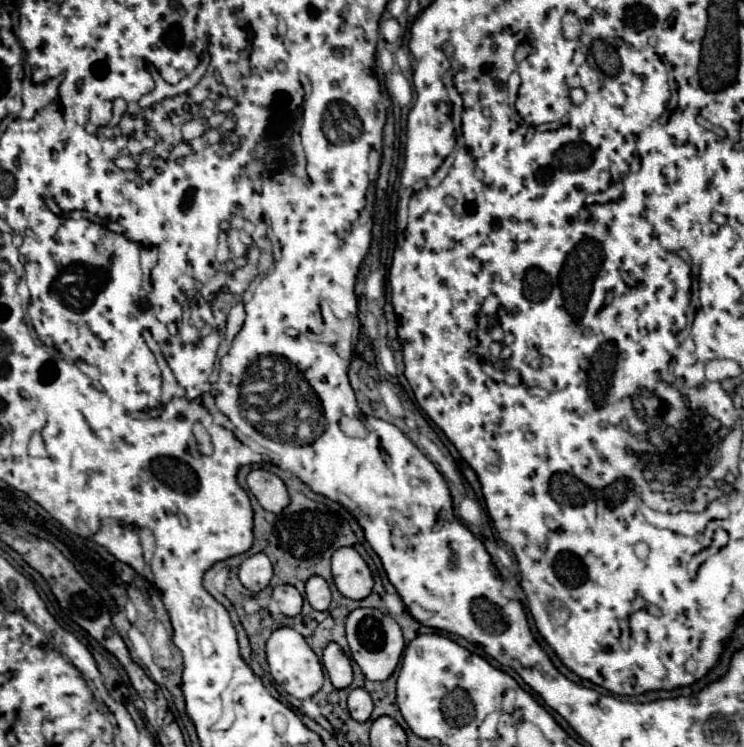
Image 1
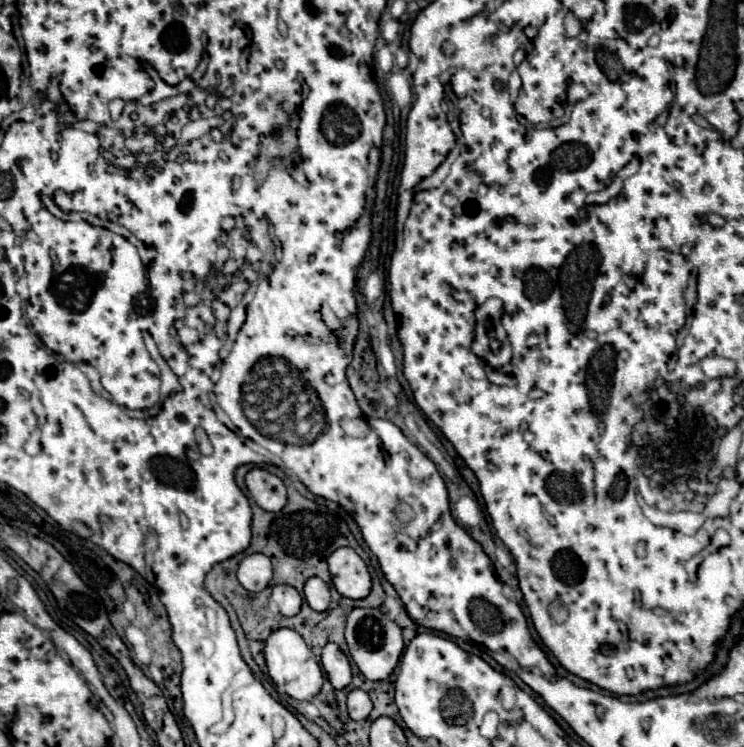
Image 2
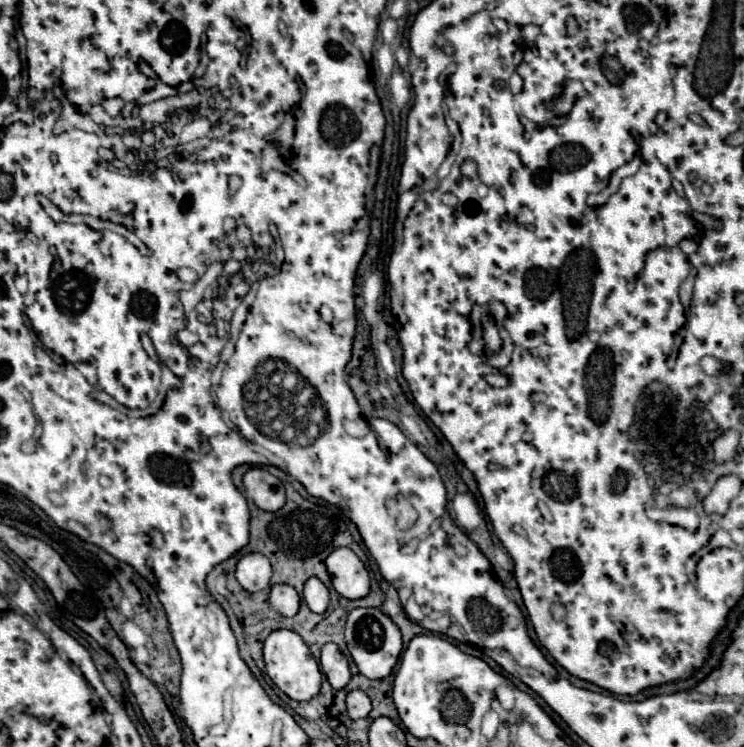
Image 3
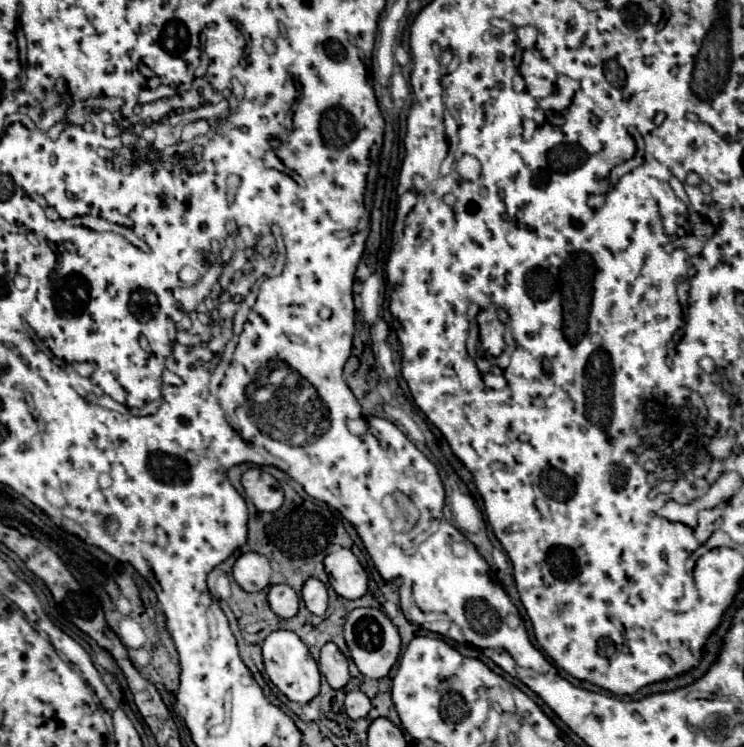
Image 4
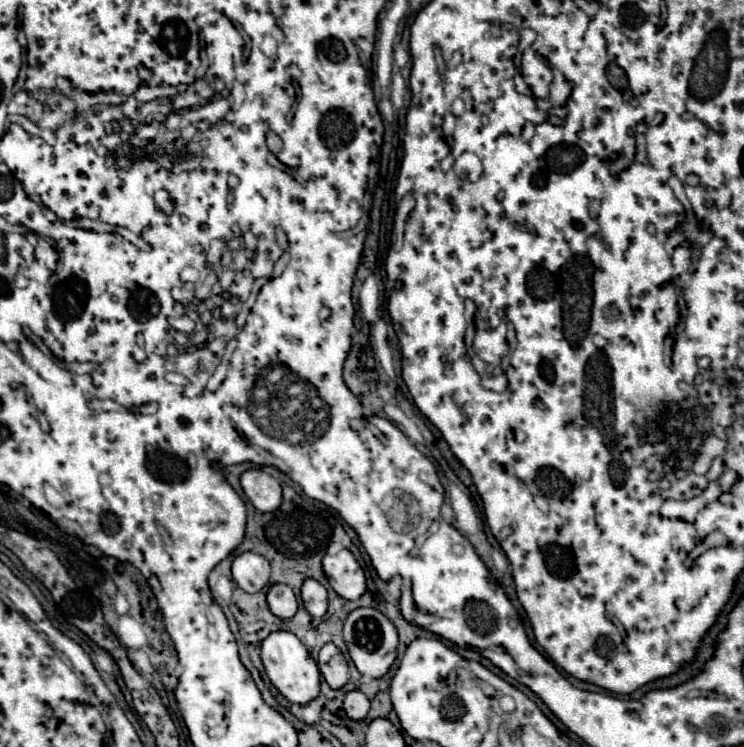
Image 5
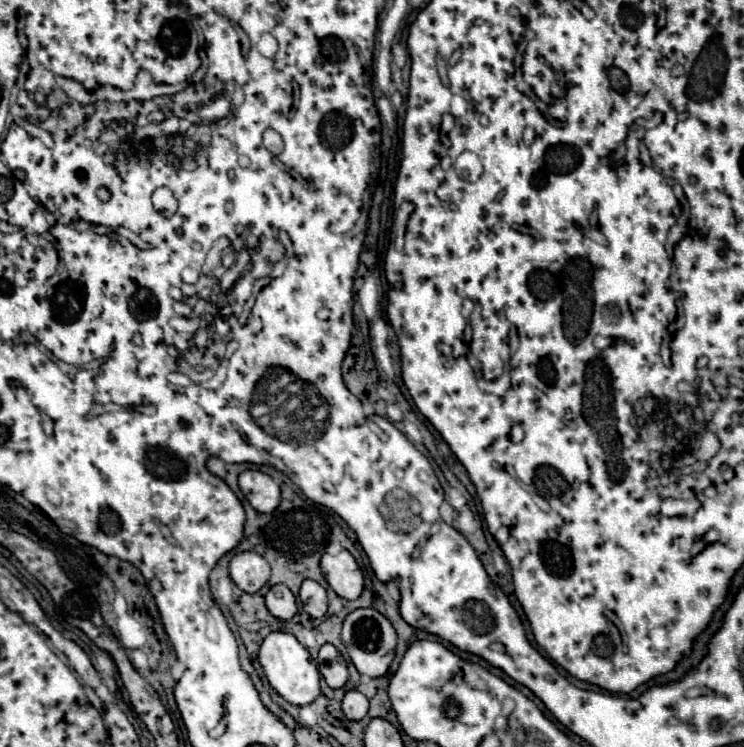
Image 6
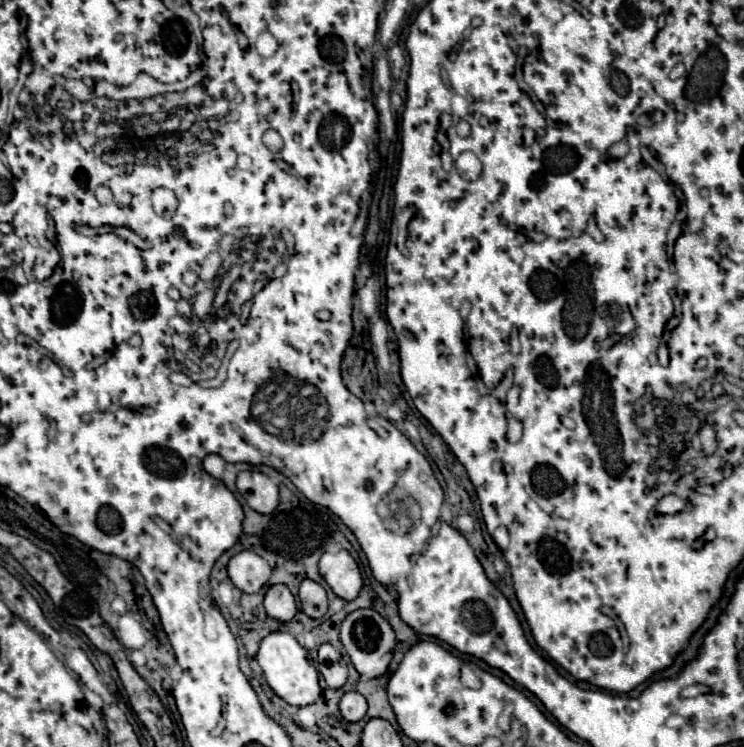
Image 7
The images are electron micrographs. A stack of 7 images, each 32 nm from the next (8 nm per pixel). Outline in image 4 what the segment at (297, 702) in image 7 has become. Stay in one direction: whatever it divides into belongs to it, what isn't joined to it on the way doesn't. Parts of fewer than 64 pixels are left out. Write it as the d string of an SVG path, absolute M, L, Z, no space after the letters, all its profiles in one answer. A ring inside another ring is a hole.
M290 630L272 632L262 644L262 654L264 654L264 666L266 666L266 672L268 672L270 680L290 700L306 704L320 692L320 670L318 670L318 664L312 658L312 654L308 652L306 644L294 632L290 632Z

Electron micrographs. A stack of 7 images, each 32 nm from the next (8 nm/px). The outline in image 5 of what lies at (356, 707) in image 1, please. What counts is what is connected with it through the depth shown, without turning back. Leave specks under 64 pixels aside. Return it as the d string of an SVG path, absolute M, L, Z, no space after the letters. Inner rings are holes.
M352 690L344 698L344 710L346 710L348 718L364 720L368 710L370 710L370 700L360 690Z

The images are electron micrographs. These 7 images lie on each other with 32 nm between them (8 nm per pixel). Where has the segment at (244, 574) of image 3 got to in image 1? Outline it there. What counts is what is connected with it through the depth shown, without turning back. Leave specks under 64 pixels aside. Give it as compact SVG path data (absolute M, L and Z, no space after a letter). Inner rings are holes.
M254 554L250 558L246 558L240 564L240 582L252 590L252 592L260 592L270 584L272 578L272 564L268 560L268 556L264 554Z

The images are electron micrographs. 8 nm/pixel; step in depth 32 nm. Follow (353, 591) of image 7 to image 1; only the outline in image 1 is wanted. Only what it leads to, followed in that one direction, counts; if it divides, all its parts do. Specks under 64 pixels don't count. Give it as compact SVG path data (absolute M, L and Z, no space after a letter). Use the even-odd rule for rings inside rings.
M340 548L334 552L332 574L338 590L346 598L364 600L374 588L372 572L354 548Z

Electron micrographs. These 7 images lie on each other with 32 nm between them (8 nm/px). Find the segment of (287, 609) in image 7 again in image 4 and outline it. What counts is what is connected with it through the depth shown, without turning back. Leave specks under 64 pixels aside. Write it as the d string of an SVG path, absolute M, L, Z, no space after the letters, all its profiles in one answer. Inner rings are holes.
M276 584L270 586L268 604L280 618L292 618L298 612L298 594L288 584Z

